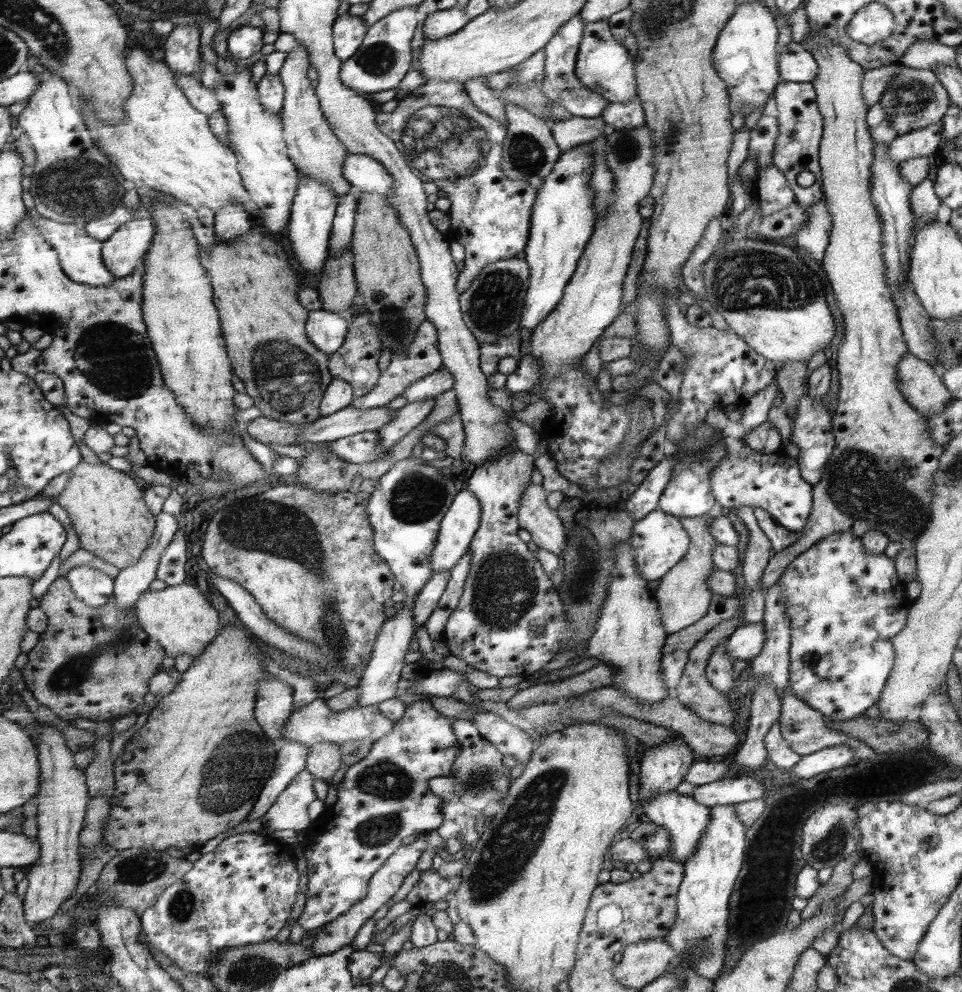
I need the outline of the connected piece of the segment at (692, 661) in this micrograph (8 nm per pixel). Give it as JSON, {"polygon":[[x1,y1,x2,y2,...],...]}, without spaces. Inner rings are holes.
{"polygon":[[742,611,732,619,721,622,718,626,715,626,712,630,709,630,704,638,701,638,689,651,688,660,683,668,682,677,678,682,674,694,678,702,686,708,692,710,700,719,710,722,712,724,718,724,722,726,732,727,734,726,734,712,731,709,729,698,720,694,718,690,712,687,712,684,708,682,708,678,705,676,705,668,712,654,713,648,724,639,727,639,738,627,741,627,745,623,743,619]]}

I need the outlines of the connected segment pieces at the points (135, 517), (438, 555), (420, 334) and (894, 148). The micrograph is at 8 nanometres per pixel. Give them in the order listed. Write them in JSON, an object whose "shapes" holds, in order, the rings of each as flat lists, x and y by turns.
{"shapes":[[[80,462,71,470,70,481,57,496,79,537,79,548,122,570,140,560,155,536,155,515,142,500,142,488,126,472,107,465]],[[468,489,458,492,440,521,436,544,429,557,434,573,449,571,466,554,480,521,480,501]],[[428,320,422,322,418,326,418,331,414,335,414,341,404,348,405,352,394,354,391,356,390,365,380,373,375,388,364,396,356,396,353,398,352,406,359,409,373,409,386,407,386,404,392,402,397,396,401,396,403,392,414,384,417,380,436,372,443,366,443,360,438,351,438,334,436,334,435,326]],[[937,122,908,134,898,135,892,142,889,142,885,157,898,164,914,157,928,157,934,154,940,146,941,130,941,122]]]}

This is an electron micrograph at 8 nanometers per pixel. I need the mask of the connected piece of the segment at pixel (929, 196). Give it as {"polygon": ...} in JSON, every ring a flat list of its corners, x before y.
{"polygon":[[925,178,920,184,913,186,912,193,910,193,910,208,914,214,914,227,910,233,910,244,914,244,916,234,928,222,936,222,937,211,941,204,930,178]]}

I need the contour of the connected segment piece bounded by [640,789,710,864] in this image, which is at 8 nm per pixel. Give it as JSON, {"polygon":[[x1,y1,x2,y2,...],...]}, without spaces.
{"polygon":[[676,789,666,791,651,799,648,799,640,808,644,811,644,818,655,825,668,830,671,836,671,850,667,853,668,858,684,864,691,856,699,841,700,835,710,823,710,808,700,804,692,795,680,794]]}

